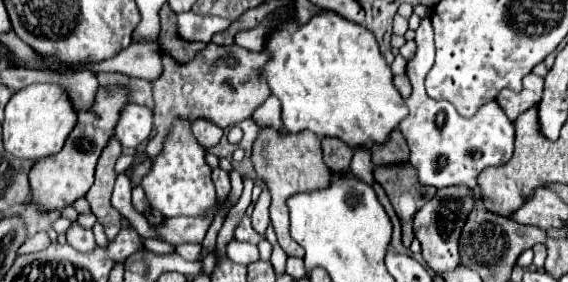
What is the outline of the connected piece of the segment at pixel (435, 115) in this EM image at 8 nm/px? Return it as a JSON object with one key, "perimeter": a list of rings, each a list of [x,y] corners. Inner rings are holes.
{"perimeter":[[[423,18],[415,36],[417,52],[407,62],[407,76],[413,86],[413,94],[407,98],[411,110],[409,118],[401,122],[399,130],[411,148],[411,164],[417,168],[423,184],[441,188],[453,184],[465,184],[469,188],[477,186],[477,176],[483,168],[505,164],[513,154],[515,126],[505,116],[497,102],[481,106],[471,118],[461,116],[455,106],[447,100],[431,100],[425,92],[425,76],[433,66],[435,46],[433,46],[433,28],[431,18]]]}

